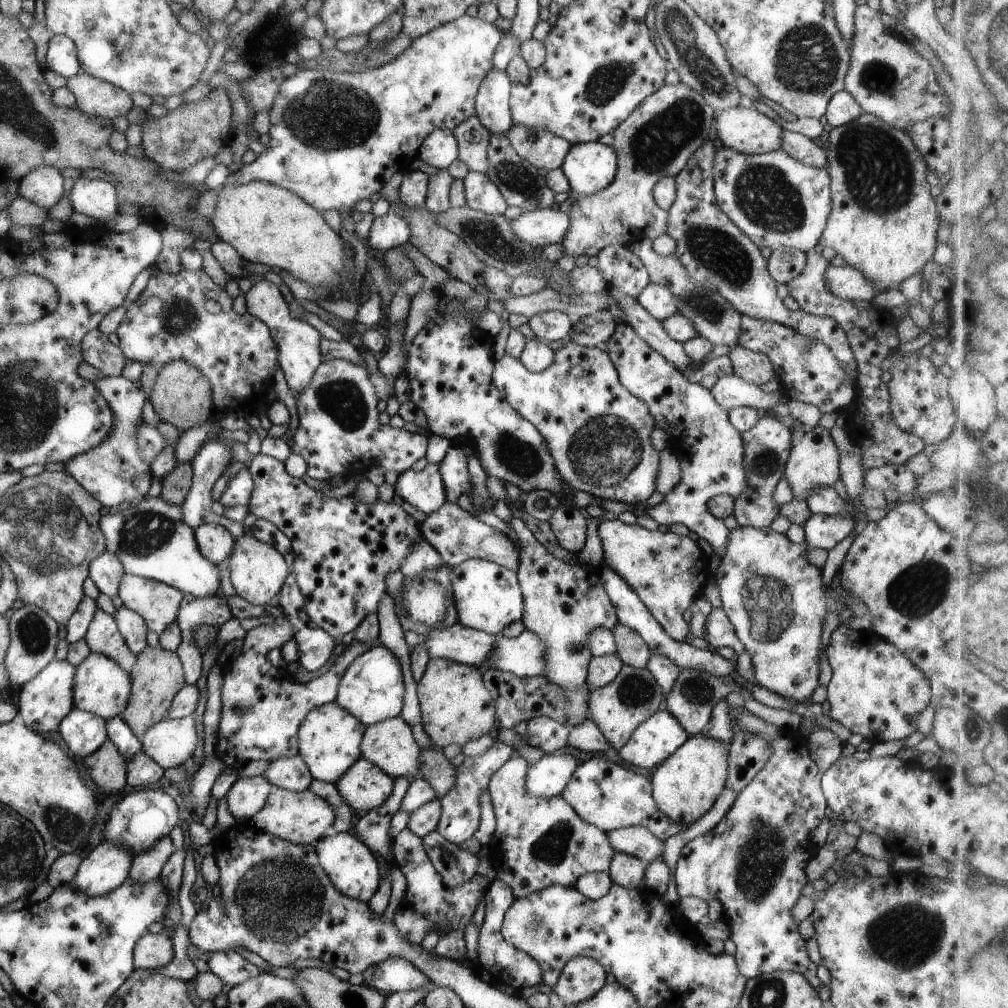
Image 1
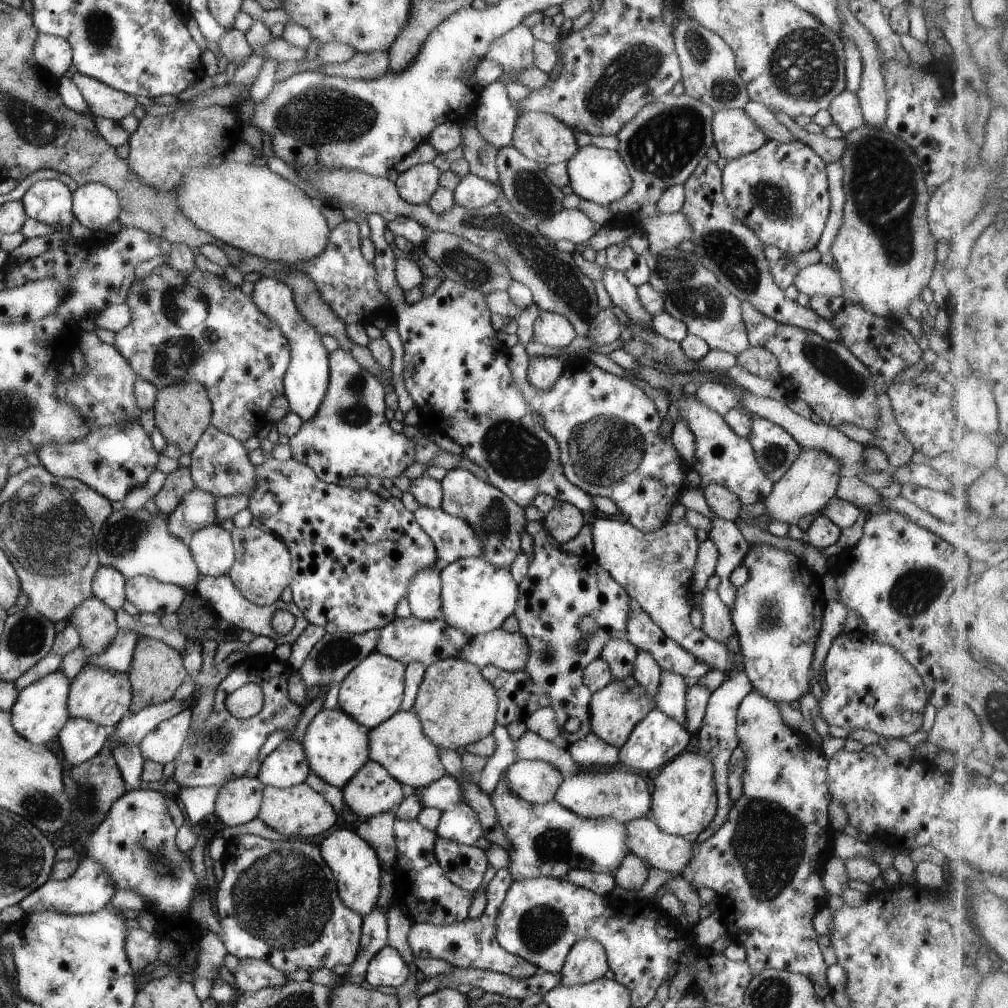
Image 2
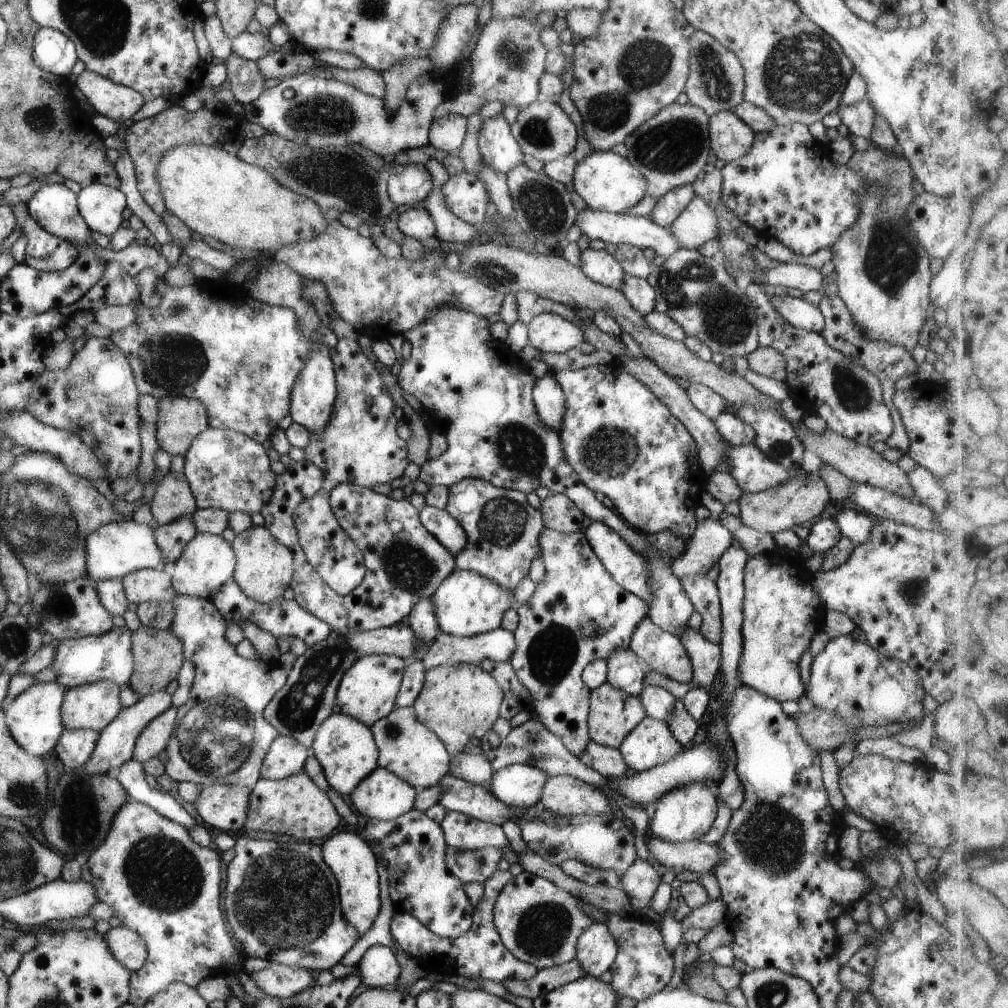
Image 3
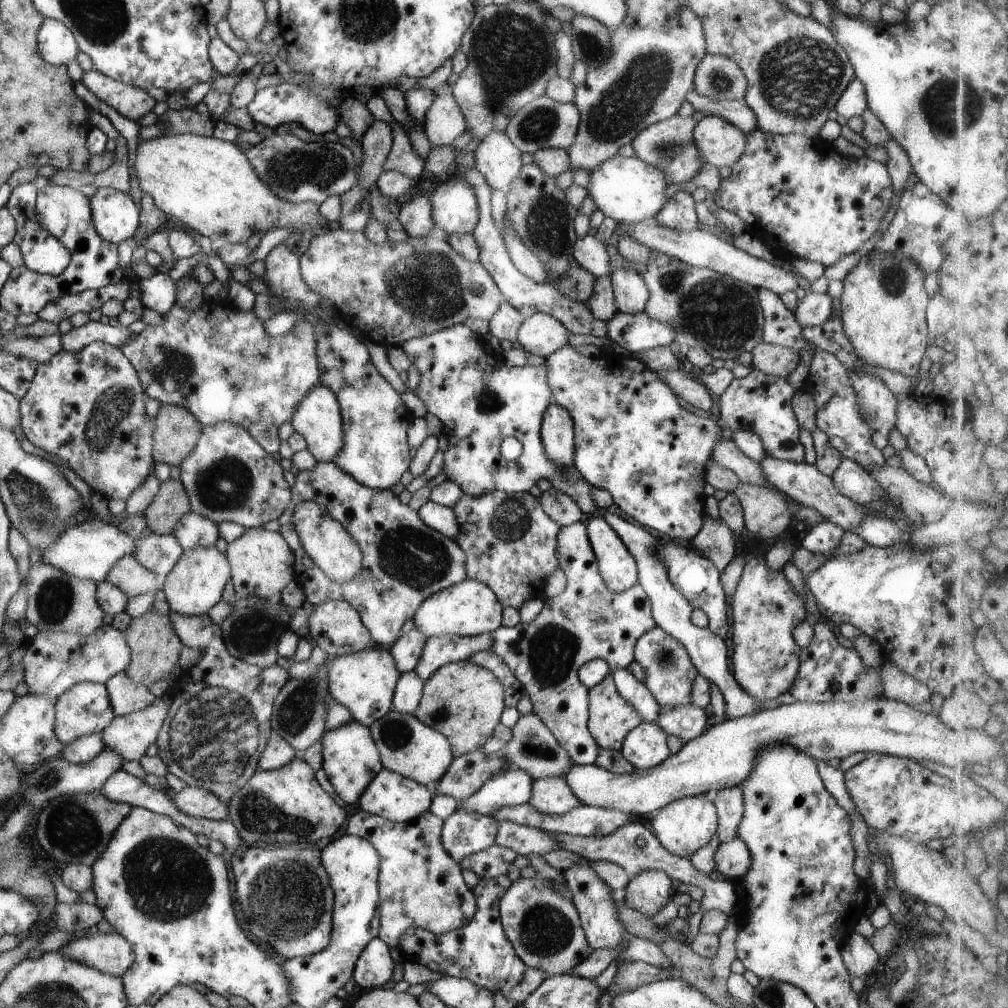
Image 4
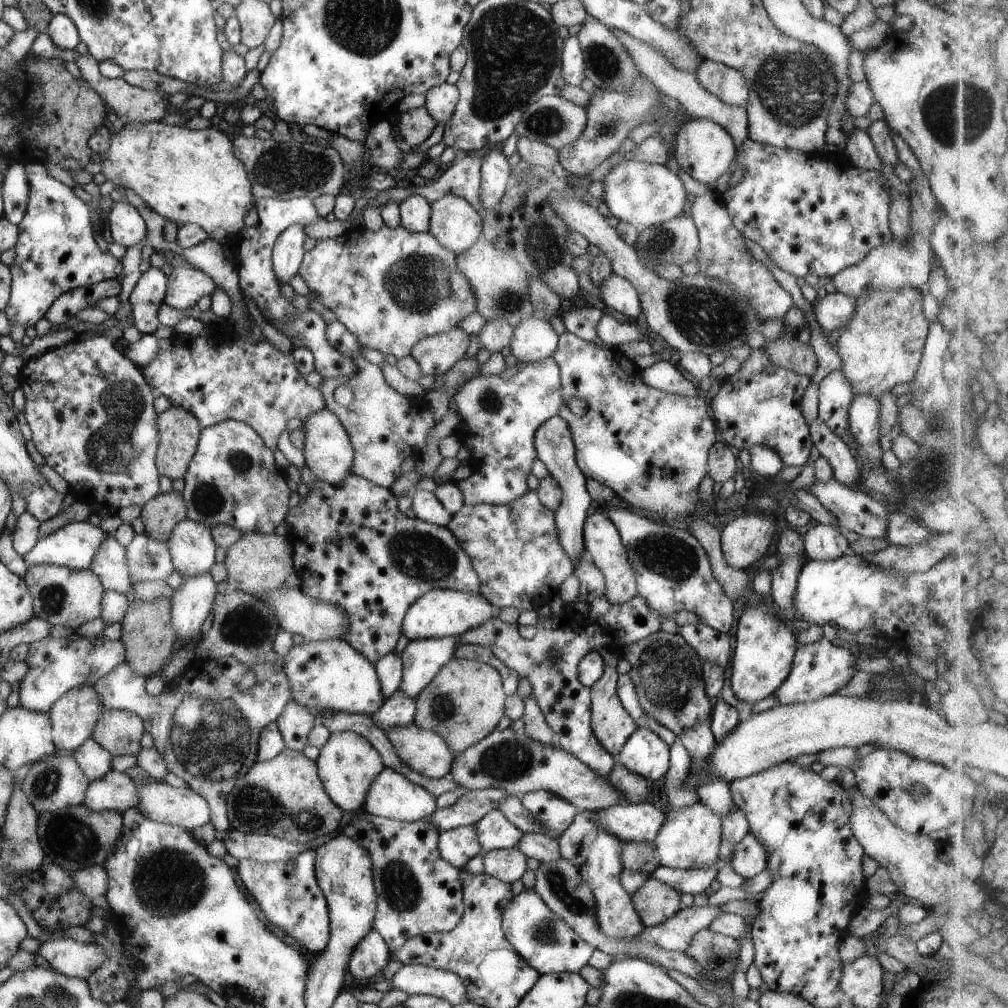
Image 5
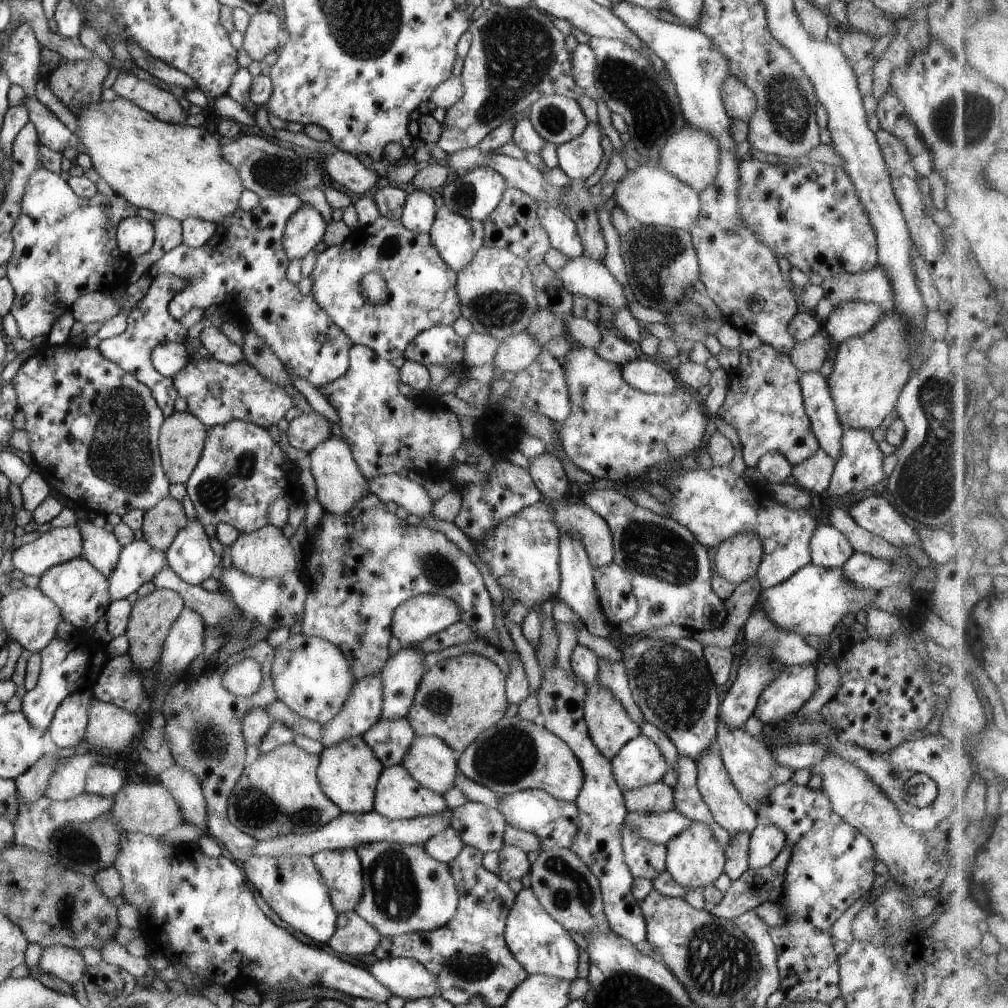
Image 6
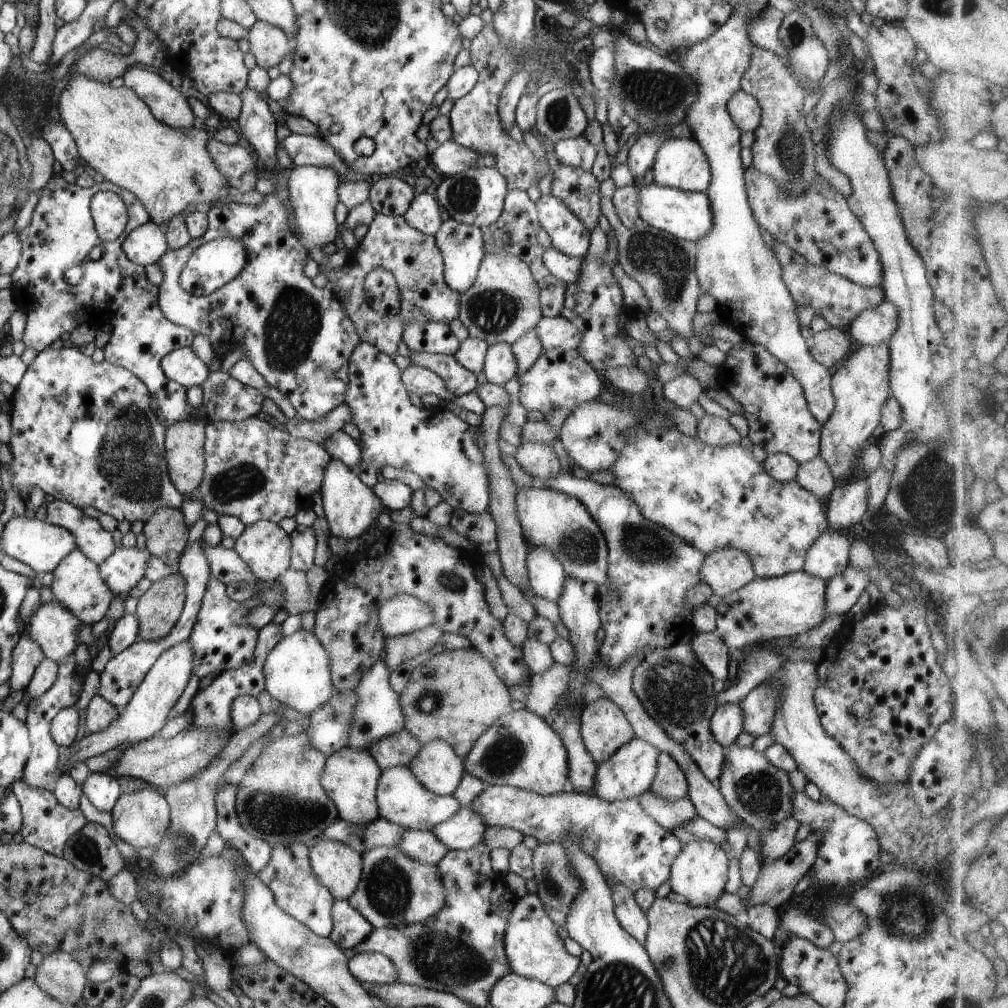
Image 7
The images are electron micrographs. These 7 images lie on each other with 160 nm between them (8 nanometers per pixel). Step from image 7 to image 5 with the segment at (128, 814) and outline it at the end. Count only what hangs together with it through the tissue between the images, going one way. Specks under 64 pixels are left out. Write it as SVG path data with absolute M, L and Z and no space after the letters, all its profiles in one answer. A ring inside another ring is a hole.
M166 783L142 786L139 807L153 821L178 825L191 832L211 819L211 808L201 794L190 787L173 787Z

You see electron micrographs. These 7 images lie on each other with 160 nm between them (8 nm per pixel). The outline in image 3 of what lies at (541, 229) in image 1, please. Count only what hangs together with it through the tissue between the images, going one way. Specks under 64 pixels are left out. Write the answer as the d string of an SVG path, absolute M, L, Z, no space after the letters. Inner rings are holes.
M586 207L578 211L573 225L580 230L582 236L591 240L602 240L605 244L631 244L641 248L652 248L658 258L667 259L681 250L680 243L671 234L669 228L655 225L648 217L635 217L626 213L611 213L608 211L595 211Z

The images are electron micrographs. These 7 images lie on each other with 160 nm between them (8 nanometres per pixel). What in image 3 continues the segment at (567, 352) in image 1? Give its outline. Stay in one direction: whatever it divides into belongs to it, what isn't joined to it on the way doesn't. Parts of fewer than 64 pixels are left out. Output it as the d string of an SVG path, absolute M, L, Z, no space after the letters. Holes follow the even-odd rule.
M616 360L577 371L552 373L565 394L559 440L579 479L592 492L608 496L616 514L644 536L674 531L690 538L697 527L694 510L701 504L708 474L701 466L696 441L684 424L645 384L628 374Z

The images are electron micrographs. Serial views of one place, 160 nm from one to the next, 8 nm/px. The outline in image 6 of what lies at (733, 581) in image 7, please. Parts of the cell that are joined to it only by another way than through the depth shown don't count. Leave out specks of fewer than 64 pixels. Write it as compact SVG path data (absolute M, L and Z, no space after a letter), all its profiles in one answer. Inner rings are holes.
M746 531L720 542L712 562L717 575L737 586L757 574L762 558L761 538Z

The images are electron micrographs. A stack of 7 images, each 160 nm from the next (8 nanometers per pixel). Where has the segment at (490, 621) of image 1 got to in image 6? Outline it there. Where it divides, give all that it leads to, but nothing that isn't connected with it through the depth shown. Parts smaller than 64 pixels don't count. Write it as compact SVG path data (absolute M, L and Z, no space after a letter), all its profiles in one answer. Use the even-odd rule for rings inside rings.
M420 595L405 600L393 614L391 633L412 646L461 620L457 604L442 595Z

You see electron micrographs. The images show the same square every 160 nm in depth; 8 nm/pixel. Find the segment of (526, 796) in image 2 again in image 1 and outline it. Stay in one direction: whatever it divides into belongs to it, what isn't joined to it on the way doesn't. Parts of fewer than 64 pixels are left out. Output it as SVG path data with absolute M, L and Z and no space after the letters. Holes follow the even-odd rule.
M546 754L526 772L526 792L536 798L561 796L578 762L570 755Z

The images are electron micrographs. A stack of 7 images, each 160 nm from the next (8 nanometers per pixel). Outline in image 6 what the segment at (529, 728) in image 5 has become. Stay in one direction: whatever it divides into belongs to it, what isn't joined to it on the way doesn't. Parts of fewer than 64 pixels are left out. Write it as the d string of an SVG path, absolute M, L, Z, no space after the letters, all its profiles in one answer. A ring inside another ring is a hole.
M507 616L504 622L509 629L516 651L522 660L526 680L529 684L530 695L536 695L543 681L543 674L536 655L536 648L530 645L526 638L524 638L521 626L514 626L514 624L508 620Z

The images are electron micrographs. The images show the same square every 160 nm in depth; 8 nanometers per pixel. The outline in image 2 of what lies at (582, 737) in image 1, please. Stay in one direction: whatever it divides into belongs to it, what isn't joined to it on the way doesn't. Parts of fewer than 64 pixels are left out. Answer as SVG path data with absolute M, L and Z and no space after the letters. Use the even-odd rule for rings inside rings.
M590 731L583 739L570 743L566 750L579 766L610 769L619 762L619 749Z

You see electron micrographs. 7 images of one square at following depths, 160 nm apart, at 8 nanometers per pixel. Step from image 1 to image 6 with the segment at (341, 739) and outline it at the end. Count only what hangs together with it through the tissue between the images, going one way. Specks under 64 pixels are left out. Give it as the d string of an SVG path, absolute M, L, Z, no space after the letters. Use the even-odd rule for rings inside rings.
M362 737L341 740L325 746L319 757L316 771L319 785L341 812L355 815L372 812L376 785L384 766L365 740Z

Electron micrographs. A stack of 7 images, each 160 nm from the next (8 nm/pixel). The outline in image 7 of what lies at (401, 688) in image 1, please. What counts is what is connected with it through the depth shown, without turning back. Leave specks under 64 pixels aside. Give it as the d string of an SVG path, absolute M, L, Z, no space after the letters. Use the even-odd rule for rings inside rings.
M300 629L282 637L268 653L263 664L265 691L282 706L292 707L299 713L311 715L326 704L337 690L333 687L331 658L313 632Z

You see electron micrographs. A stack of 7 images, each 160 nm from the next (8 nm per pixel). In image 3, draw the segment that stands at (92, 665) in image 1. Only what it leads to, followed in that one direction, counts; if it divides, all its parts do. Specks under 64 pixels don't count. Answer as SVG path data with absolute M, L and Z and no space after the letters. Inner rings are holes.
M96 681L67 689L62 706L63 724L66 729L104 731L124 708L120 700L120 687L118 683L112 681Z

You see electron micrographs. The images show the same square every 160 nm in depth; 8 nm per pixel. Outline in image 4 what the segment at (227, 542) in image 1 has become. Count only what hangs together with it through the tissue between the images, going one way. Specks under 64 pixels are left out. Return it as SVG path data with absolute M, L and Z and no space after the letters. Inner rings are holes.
M216 545L202 548L185 549L175 567L163 578L162 590L164 591L169 608L183 615L202 616L212 606L222 600L222 591L226 582L231 578L231 564L225 552L220 552Z

